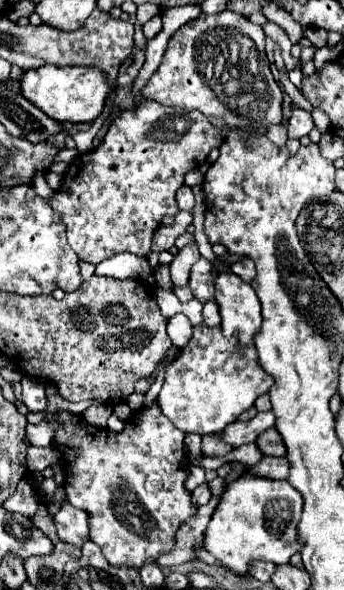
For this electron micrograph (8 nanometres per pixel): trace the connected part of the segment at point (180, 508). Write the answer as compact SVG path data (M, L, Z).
M158 402L150 404L148 408L136 410L124 424L122 432L112 432L110 428L96 428L92 424L88 424L82 416L72 416L68 422L56 426L54 430L54 438L52 438L52 446L62 454L64 460L64 468L66 468L66 482L64 482L64 490L66 490L66 498L70 496L70 504L76 508L82 508L84 512L88 512L90 518L90 540L96 542L100 546L100 550L104 552L104 556L108 558L110 564L120 566L120 564L130 564L134 568L140 568L142 564L148 562L156 562L154 558L158 558L160 552L168 552L174 546L174 534L176 530L182 526L182 522L190 516L196 514L196 506L190 502L190 492L184 488L184 480L188 476L188 462L186 462L186 448L184 448L184 434L162 414Z

